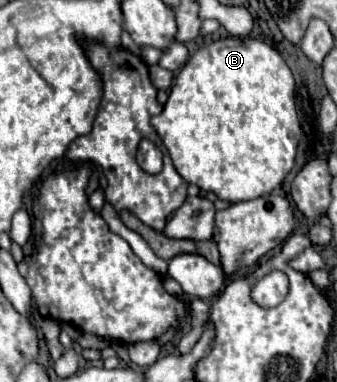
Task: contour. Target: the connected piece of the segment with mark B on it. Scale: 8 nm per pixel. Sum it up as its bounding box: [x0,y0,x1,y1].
[151,38,301,202]

